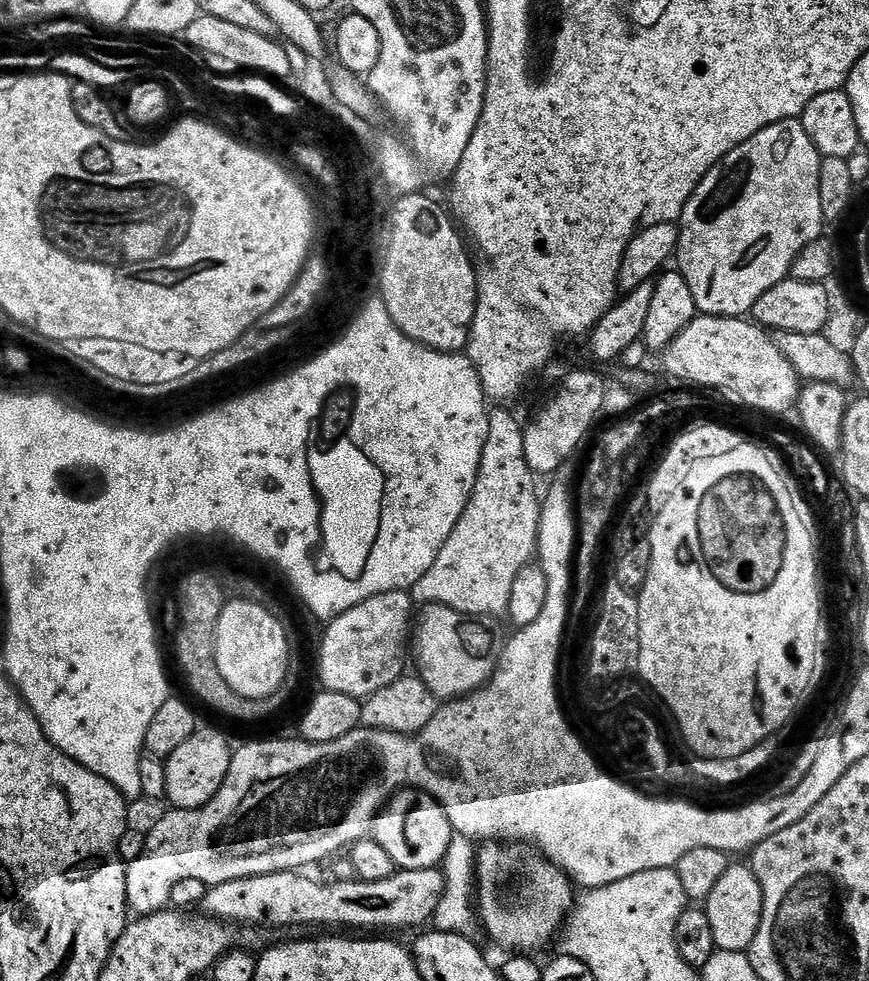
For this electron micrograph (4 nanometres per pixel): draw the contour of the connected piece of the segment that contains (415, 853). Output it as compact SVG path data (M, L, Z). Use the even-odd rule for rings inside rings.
M416 798L415 805L420 808L420 812L396 808L396 812L381 811L374 821L374 839L385 848L390 858L394 858L397 869L406 872L443 865L444 856L454 839L452 823L435 803Z

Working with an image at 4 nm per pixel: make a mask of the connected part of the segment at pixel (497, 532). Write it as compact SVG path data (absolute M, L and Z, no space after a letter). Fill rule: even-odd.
M492 406L488 411L488 433L486 434L486 442L482 450L482 458L480 459L480 470L476 473L476 485L472 491L472 496L468 499L466 510L462 514L462 518L458 518L458 526L454 526L454 530L450 534L450 538L446 538L446 546L442 546L442 550L438 554L438 558L434 558L434 566L430 566L430 570L426 570L426 574L422 578L418 578L418 582L413 584L410 589L410 595L417 605L425 604L441 604L447 608L452 608L457 614L464 618L484 618L480 616L501 616L503 617L508 611L508 603L510 602L510 590L514 586L514 578L518 578L518 574L523 568L529 567L530 561L537 555L537 536L539 534L539 518L541 501L536 498L536 484L532 470L527 466L526 456L523 453L524 428L516 432L516 425L508 420L507 416L497 406Z

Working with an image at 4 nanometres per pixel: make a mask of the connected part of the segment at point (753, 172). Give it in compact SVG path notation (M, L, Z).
M799 119L779 120L777 124L766 126L766 130L754 134L754 138L748 140L742 147L733 150L725 160L714 165L702 178L702 182L686 202L684 213L679 218L679 239L676 242L674 253L675 267L682 274L682 278L686 280L686 286L690 288L690 294L693 295L694 306L699 315L747 317L759 299L772 286L777 286L790 276L792 263L794 258L798 258L800 251L806 246L810 246L810 242L821 239L823 232L820 231L826 227L826 221L822 214L822 198L818 194L821 159L820 151L814 146L814 142L810 142L810 134L806 134L804 125Z

